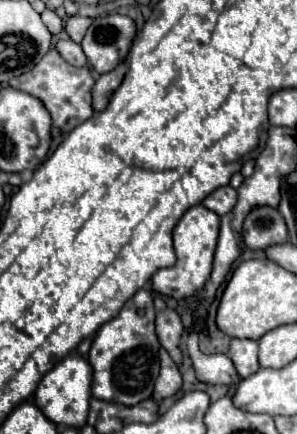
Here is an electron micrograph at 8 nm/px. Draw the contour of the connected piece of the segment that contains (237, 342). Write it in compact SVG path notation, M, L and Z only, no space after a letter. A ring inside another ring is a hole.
M231 339L227 355L229 355L229 359L233 361L233 365L237 369L239 381L247 379L249 375L253 375L259 369L257 349L259 349L257 341L251 341L251 339Z

